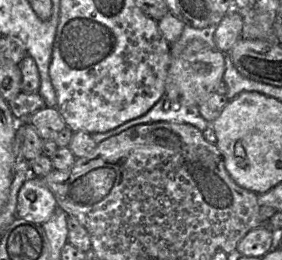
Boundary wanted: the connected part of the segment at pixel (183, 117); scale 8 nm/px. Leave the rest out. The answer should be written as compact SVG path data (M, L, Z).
M163 95L161 99L144 115L129 120L107 132L92 133L90 135L95 143L98 144L134 125L159 121L187 123L193 125L200 131L204 131L209 125L211 125L200 115L198 106L182 106L179 102L171 102L170 100L167 100L167 97L164 97Z

